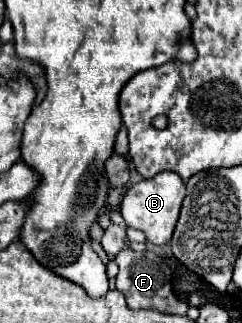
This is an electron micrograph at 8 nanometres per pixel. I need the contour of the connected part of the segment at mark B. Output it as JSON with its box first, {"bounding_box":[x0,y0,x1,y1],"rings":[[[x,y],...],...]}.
{"bounding_box":[120,172,186,244],"rings":[[[160,172],[150,180],[142,180],[142,182],[134,184],[126,192],[126,196],[120,204],[120,214],[124,216],[124,220],[130,228],[142,230],[146,234],[148,242],[166,244],[172,238],[174,226],[176,226],[176,220],[178,220],[178,212],[180,212],[180,206],[182,206],[184,200],[184,192],[186,192],[184,182],[178,174]]]}

